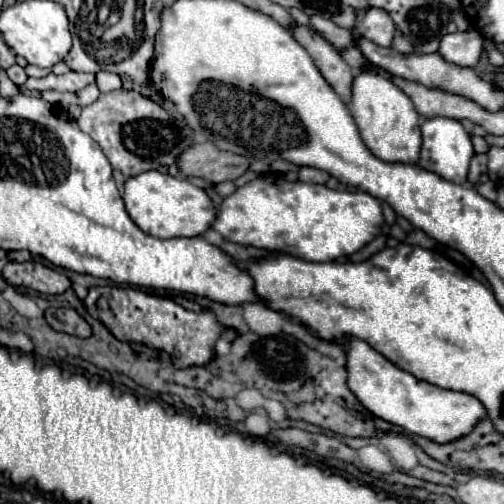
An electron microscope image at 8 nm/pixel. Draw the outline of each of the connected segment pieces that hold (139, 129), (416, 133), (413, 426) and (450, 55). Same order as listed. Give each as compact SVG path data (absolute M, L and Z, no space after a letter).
M136 91L102 93L96 103L82 109L76 123L100 145L104 155L110 157L112 167L118 169L124 177L168 167L184 149L192 145L192 141L184 139L180 127L158 103L142 97Z
M360 71L358 75L354 75L354 81L352 81L352 99L348 103L348 109L358 125L364 145L378 159L392 161L392 163L416 163L418 161L418 153L422 145L420 115L412 99L392 81L370 71Z
M348 337L346 369L352 393L370 413L414 435L432 439L434 443L452 443L468 435L468 431L472 431L472 427L476 427L476 423L486 417L484 405L476 397L468 393L440 389L428 381L420 381L414 375L396 367L392 361L384 359L384 355L368 347L368 343L354 337Z
M456 31L440 39L438 53L460 67L476 67L482 55L482 35L478 31Z

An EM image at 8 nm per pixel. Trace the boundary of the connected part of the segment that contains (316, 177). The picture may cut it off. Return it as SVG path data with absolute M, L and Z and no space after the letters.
M300 167L298 177L300 177L300 181L304 181L304 183L325 184L330 175L326 173L326 171L320 171L320 169Z

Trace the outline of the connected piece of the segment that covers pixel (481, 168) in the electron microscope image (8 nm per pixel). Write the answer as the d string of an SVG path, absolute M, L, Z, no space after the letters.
M476 153L470 161L470 171L468 171L468 183L476 185L480 175L486 173L486 163L488 163L488 153Z

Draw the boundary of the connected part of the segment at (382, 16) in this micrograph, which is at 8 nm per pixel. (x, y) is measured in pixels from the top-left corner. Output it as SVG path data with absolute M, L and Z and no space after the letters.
M370 7L362 21L358 19L356 23L360 35L380 47L390 47L392 45L392 37L394 37L394 23L390 19L390 15L382 9L374 9Z

